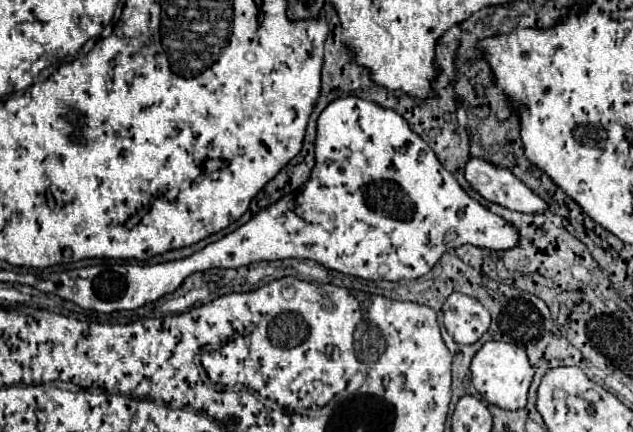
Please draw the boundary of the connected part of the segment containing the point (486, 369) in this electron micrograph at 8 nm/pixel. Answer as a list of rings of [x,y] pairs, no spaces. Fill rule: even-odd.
[[[496,340],[486,342],[472,358],[470,372],[472,372],[474,388],[482,394],[486,402],[504,410],[520,410],[526,406],[526,394],[528,394],[534,370],[530,368],[528,356],[522,348],[506,342],[496,342]]]

